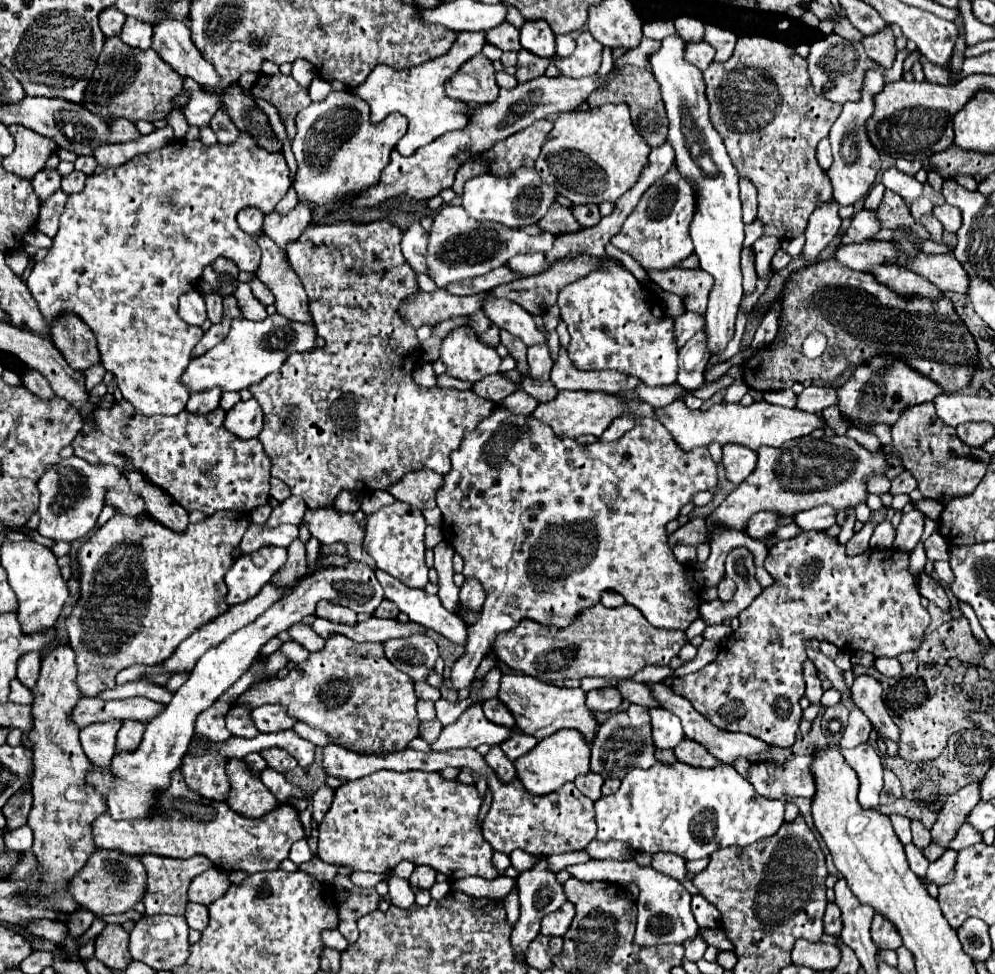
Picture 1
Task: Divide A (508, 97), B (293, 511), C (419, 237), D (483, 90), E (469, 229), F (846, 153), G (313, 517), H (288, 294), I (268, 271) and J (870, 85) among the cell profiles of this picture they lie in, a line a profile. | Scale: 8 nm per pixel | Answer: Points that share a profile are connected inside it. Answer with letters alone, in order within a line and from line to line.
A
B
C
D
E
F J
G
H I

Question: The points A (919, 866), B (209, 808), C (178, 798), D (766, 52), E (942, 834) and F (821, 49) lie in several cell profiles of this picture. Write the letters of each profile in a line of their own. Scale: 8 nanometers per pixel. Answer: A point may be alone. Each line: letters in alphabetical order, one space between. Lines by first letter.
A
B C
D
E
F

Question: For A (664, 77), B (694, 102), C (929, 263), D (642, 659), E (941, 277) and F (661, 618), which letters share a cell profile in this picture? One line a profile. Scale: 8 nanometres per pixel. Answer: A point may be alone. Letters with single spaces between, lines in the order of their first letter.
A B
C E
D
F

